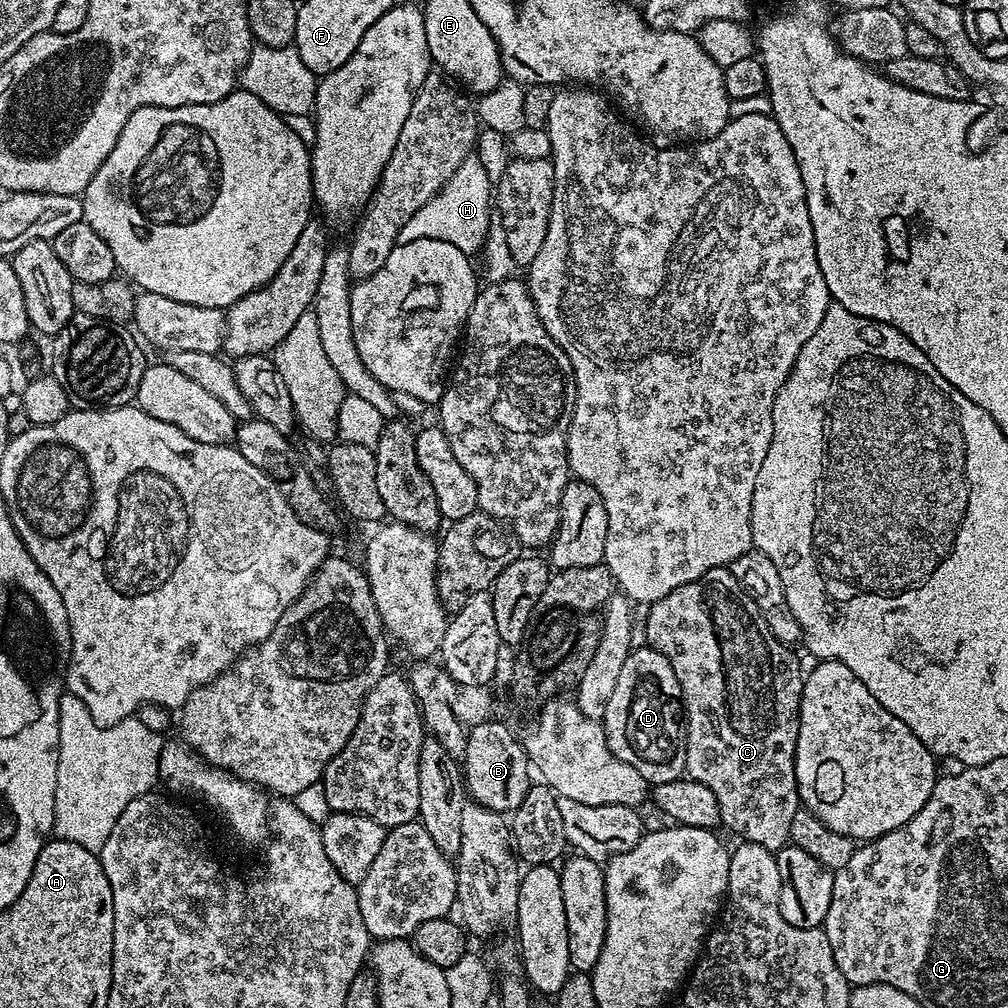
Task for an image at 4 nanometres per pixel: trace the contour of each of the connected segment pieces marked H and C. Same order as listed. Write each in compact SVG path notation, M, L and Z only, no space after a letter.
M469 158L454 170L452 177L441 186L438 194L406 222L400 231L399 243L414 242L418 238L438 238L438 242L450 242L458 250L469 254L479 253L484 247L488 227L494 223L494 185L482 170L478 158Z
M715 568L702 578L694 582L686 582L686 586L678 586L670 590L660 600L647 605L648 617L644 620L644 636L647 647L658 650L670 662L674 674L678 678L680 687L680 698L682 701L682 720L686 725L684 732L684 745L686 746L686 758L684 759L684 771L687 779L694 782L702 782L702 786L710 786L711 793L718 802L720 811L720 824L728 827L734 835L745 844L757 844L772 853L777 853L781 848L789 843L790 821L794 819L794 814L801 811L802 805L798 786L796 785L796 747L798 746L798 726L800 725L800 699L804 689L805 673L800 672L800 660L795 656L793 649L789 645L778 642L774 634L770 634L770 626L762 622L762 614L758 614L758 606L750 602L750 598L734 582L731 571L728 568Z

